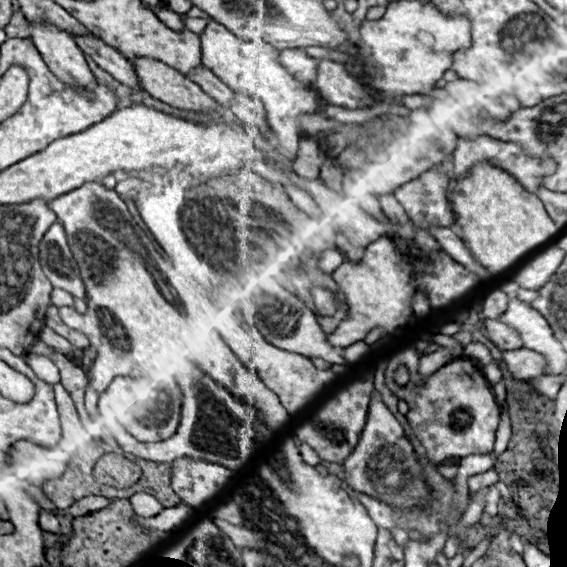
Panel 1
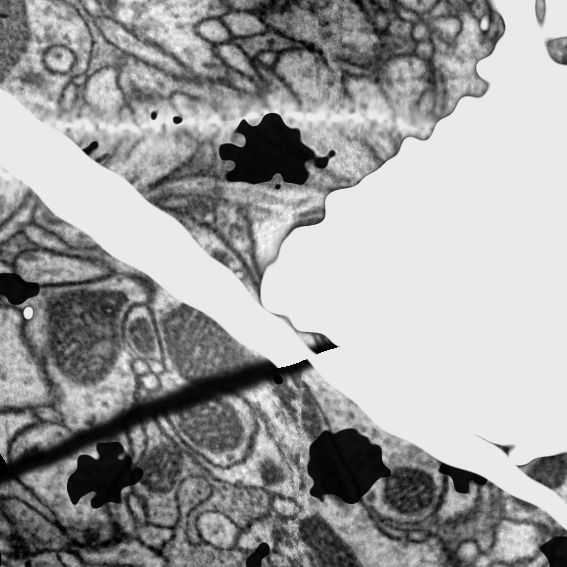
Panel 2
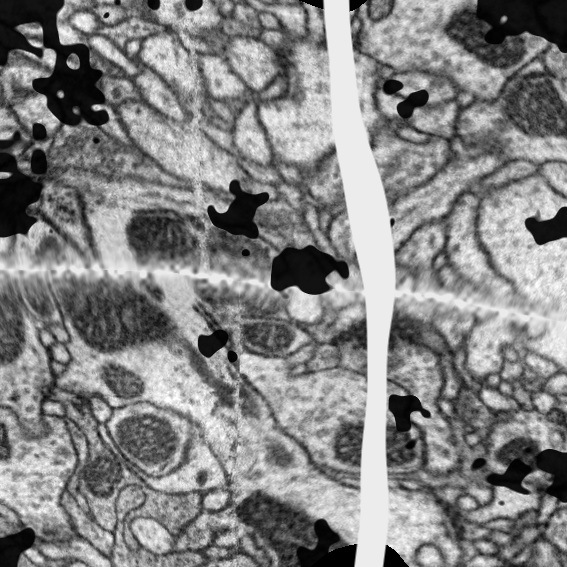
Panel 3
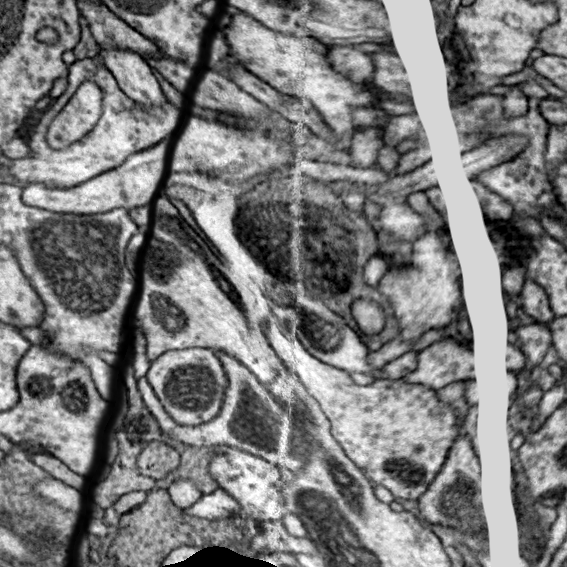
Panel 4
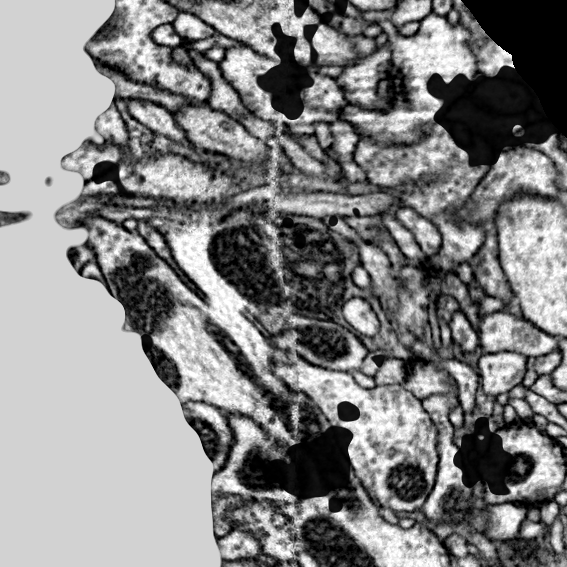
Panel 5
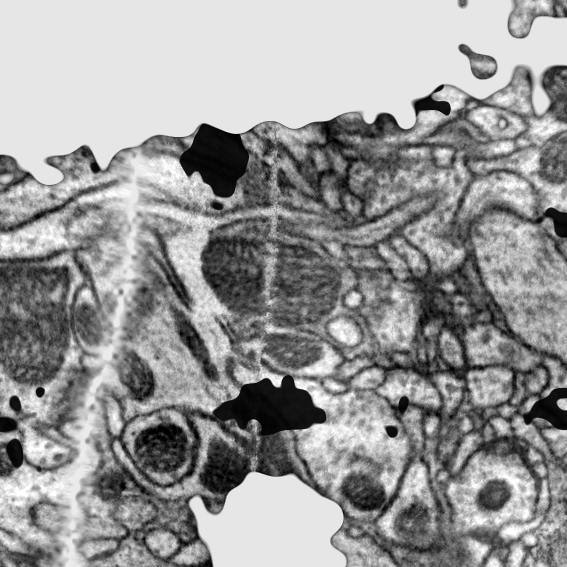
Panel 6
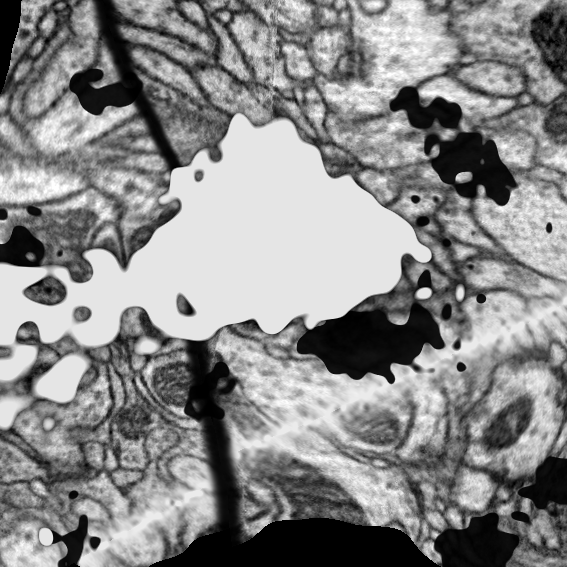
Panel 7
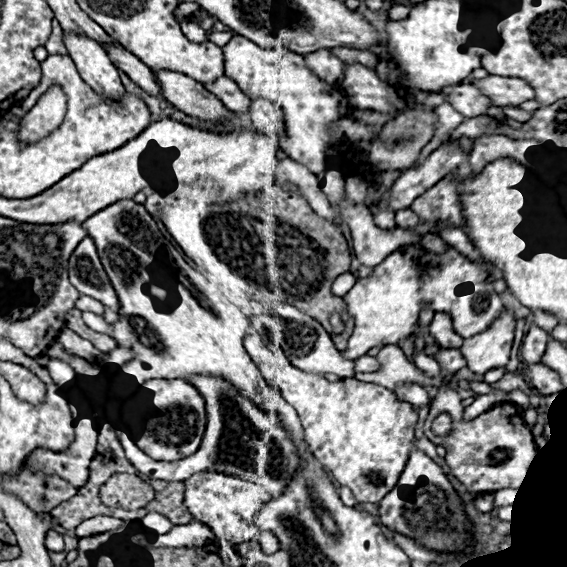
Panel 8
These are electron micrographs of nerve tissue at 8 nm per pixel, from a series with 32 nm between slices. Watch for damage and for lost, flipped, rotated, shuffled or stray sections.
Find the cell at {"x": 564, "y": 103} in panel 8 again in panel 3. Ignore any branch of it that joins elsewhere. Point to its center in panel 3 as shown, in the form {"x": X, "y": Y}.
{"x": 545, "y": 117}

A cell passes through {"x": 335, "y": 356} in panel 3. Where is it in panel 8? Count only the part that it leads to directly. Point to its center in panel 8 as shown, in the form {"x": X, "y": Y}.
{"x": 365, "y": 364}

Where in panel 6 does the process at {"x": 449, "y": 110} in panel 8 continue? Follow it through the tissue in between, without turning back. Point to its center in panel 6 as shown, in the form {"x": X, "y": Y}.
{"x": 444, "y": 155}

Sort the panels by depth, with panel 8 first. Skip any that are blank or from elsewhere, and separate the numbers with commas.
8, 1, 4, 6, 5, 7, 2, 3

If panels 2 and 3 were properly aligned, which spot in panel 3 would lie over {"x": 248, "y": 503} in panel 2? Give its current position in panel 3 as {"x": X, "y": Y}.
{"x": 179, "y": 508}

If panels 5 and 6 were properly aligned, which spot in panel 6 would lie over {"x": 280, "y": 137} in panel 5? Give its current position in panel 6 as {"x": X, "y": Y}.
{"x": 277, "y": 157}

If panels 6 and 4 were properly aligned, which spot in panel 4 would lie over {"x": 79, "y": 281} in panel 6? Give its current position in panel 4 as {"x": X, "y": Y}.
{"x": 133, "y": 230}

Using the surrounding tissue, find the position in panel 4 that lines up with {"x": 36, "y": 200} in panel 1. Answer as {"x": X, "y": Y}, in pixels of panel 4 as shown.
{"x": 116, "y": 212}

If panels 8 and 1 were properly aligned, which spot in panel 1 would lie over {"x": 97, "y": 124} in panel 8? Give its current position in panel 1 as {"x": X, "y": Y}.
{"x": 60, "y": 107}

